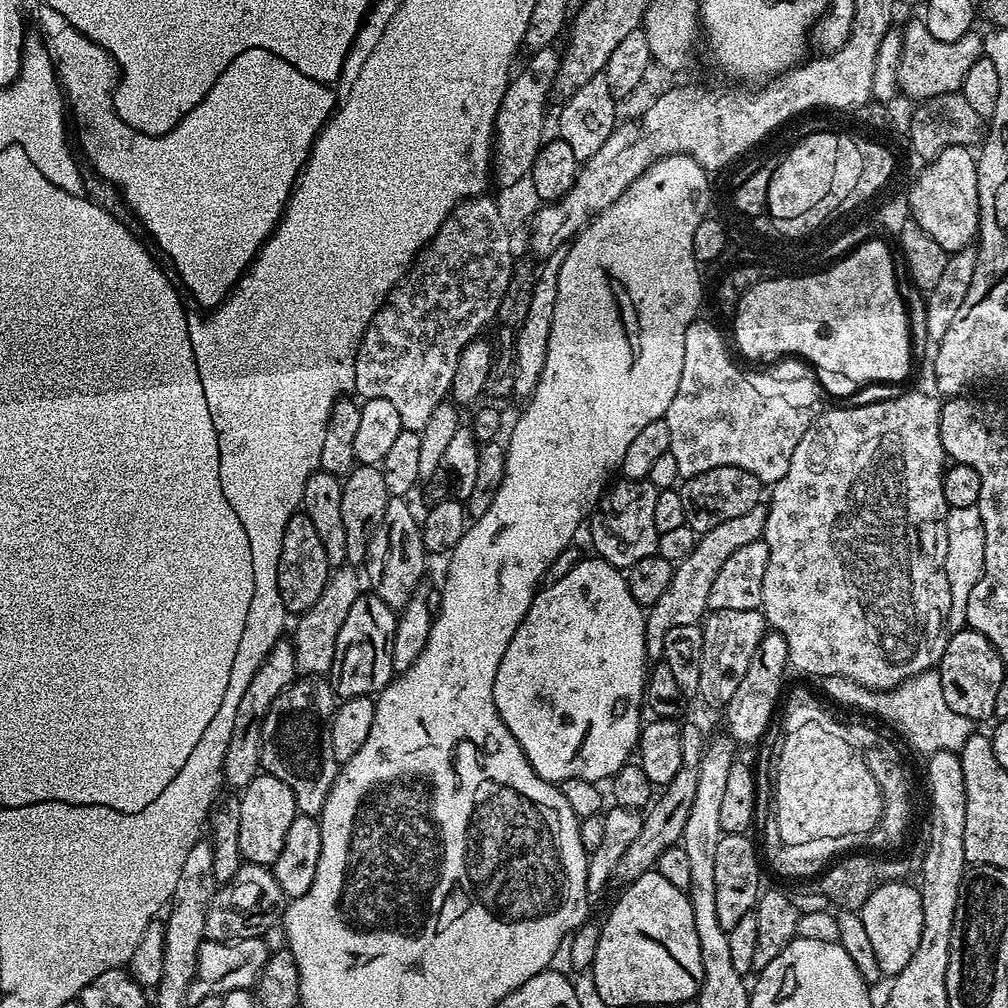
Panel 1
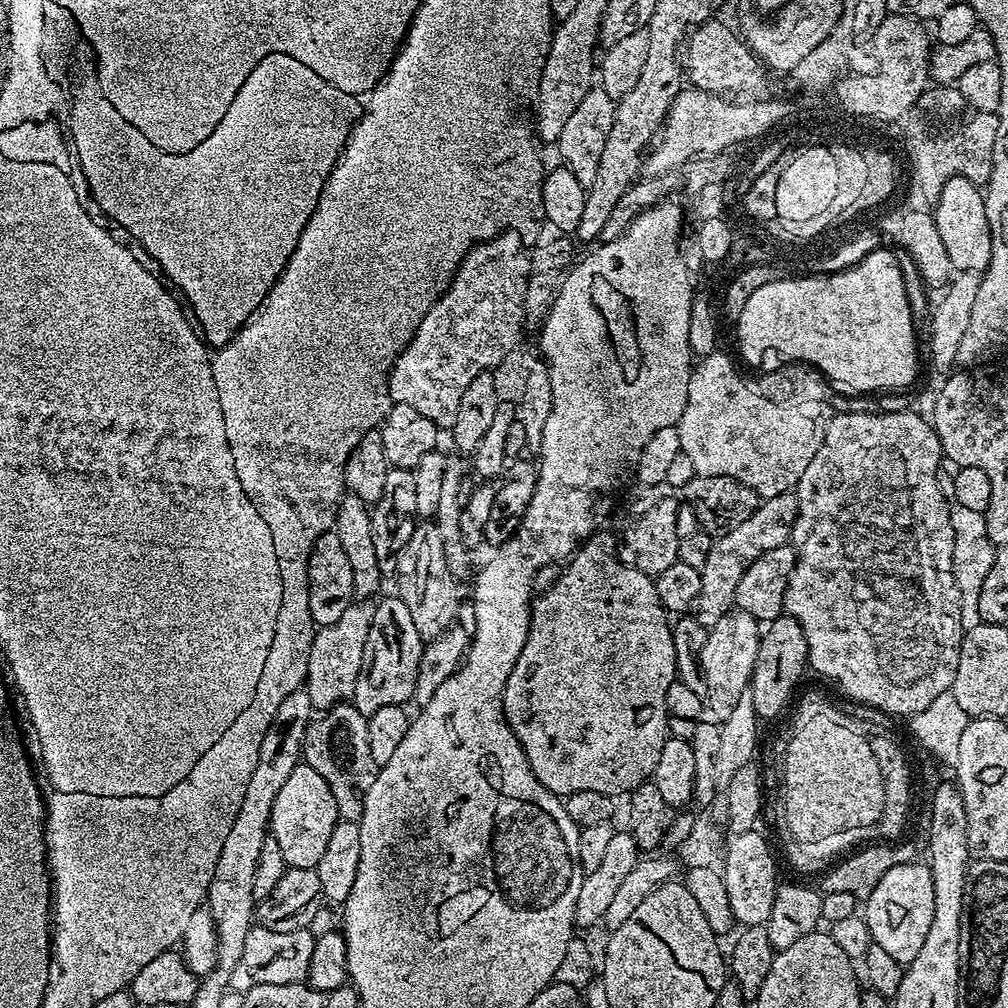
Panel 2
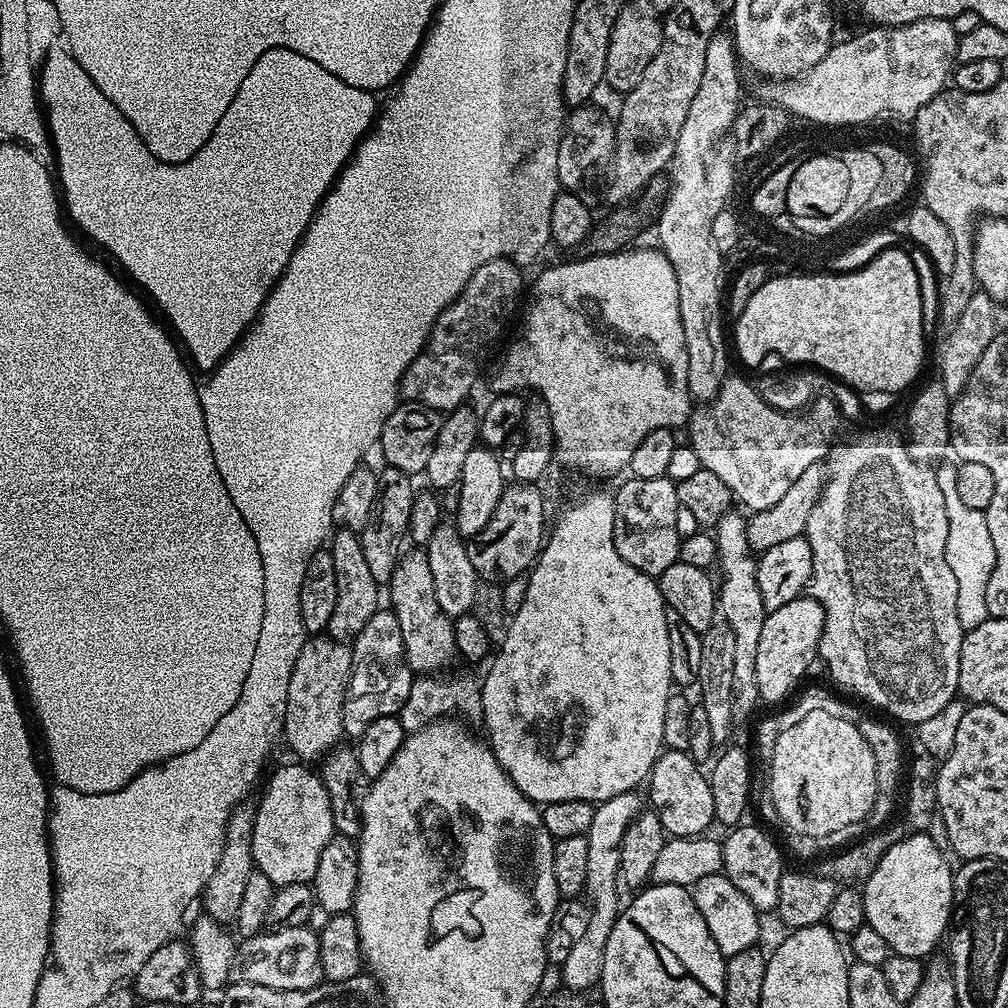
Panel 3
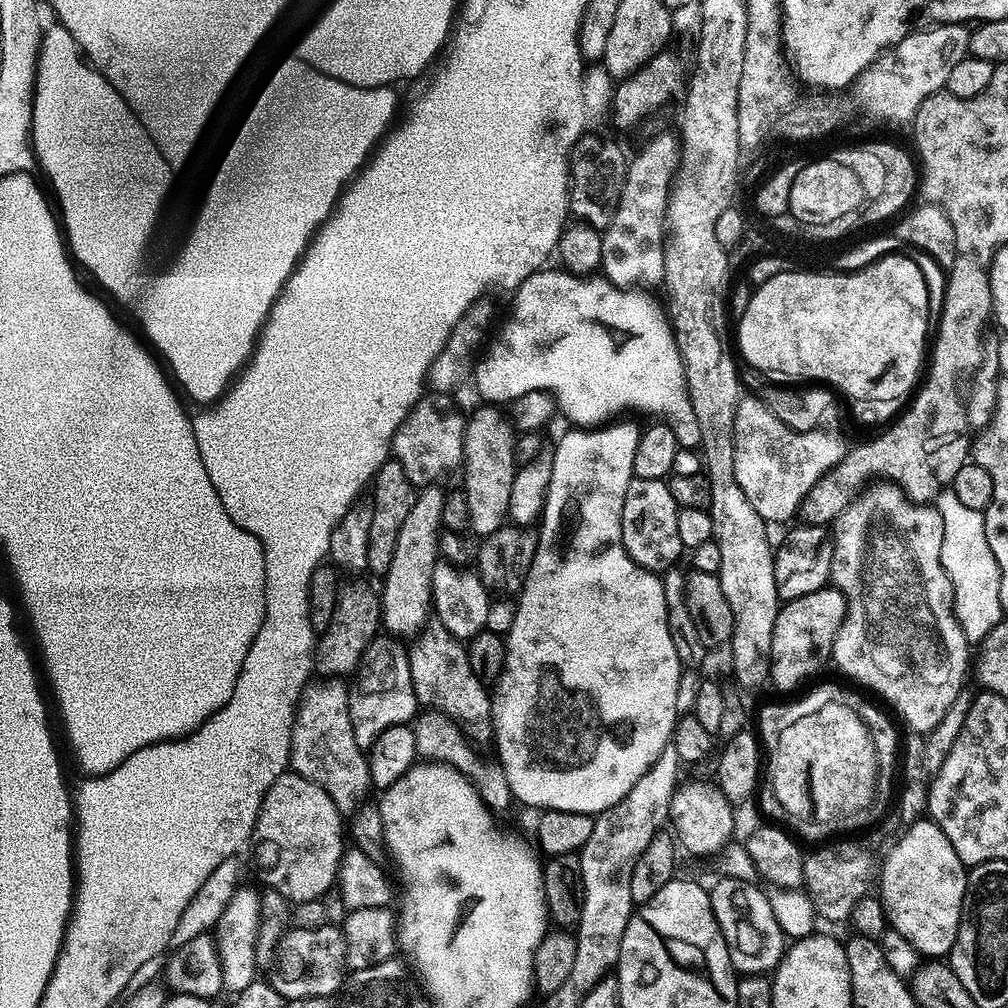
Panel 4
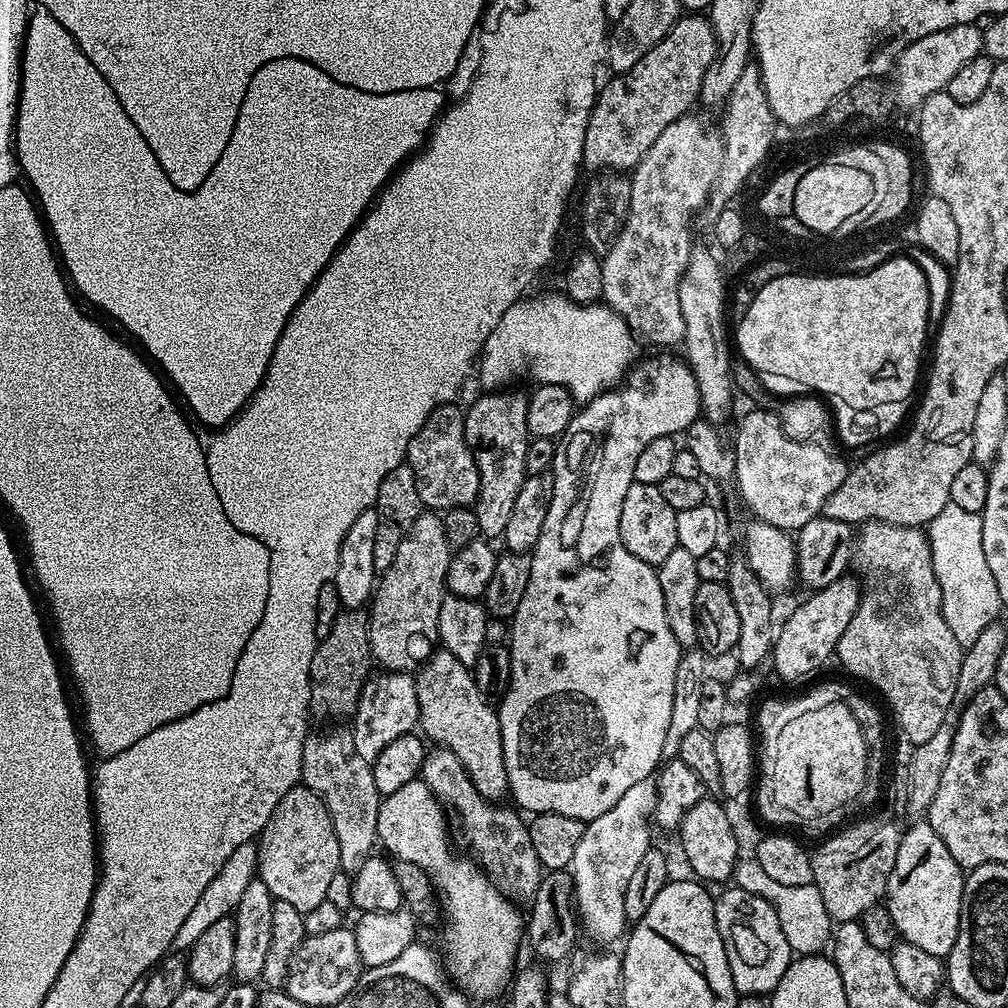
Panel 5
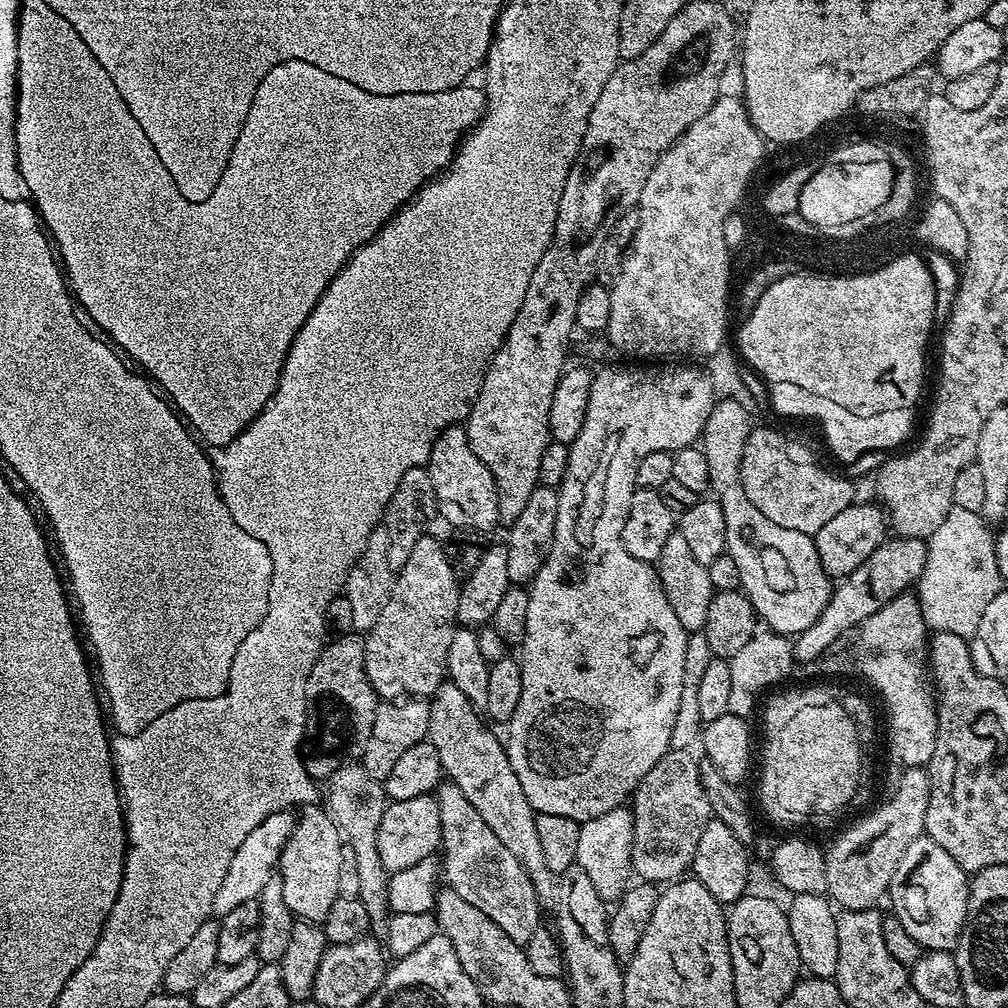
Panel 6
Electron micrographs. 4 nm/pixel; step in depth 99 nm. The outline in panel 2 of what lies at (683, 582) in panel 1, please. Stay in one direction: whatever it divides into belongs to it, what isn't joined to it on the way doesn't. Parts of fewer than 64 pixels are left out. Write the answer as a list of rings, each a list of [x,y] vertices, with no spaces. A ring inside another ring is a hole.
[[[783,492],[777,496],[761,499],[754,514],[750,514],[746,522],[735,524],[728,531],[719,533],[713,539],[704,564],[699,568],[700,591],[696,593],[695,611],[700,611],[701,617],[715,618],[731,609],[734,604],[736,583],[744,573],[744,569],[759,556],[764,556],[775,548],[784,548],[789,543],[794,521],[796,521],[795,495],[792,492]]]

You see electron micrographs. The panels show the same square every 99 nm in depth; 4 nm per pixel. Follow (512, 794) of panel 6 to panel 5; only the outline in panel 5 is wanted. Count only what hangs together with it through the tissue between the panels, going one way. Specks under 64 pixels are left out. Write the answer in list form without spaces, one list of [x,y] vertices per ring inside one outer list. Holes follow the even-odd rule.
[[[437,650],[429,660],[424,661],[415,681],[420,711],[419,731],[429,741],[432,739],[433,745],[449,748],[456,755],[470,782],[474,782],[478,794],[493,802],[503,801],[503,796],[507,797],[509,790],[502,750],[500,713],[493,701],[478,688],[473,669],[458,662],[454,654]]]

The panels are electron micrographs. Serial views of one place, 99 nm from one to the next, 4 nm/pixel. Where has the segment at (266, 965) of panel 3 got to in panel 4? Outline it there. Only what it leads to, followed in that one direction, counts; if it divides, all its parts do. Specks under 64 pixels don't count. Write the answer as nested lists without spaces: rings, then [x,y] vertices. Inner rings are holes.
[[[328,922],[321,928],[289,927],[277,942],[266,971],[266,980],[272,988],[291,1000],[334,994],[346,979],[343,931],[339,927],[331,928]]]

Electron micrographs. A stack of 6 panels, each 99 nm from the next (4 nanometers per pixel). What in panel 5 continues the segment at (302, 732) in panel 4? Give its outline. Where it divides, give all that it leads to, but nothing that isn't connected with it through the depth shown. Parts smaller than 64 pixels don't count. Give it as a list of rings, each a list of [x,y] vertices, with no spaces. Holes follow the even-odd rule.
[[[332,728],[329,732],[309,735],[302,752],[302,784],[314,790],[322,798],[330,818],[334,822],[334,834],[338,838],[338,854],[341,869],[355,874],[362,862],[373,855],[377,847],[378,810],[381,794],[374,782],[372,764],[358,754],[351,731]]]

